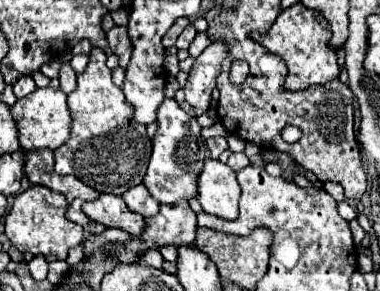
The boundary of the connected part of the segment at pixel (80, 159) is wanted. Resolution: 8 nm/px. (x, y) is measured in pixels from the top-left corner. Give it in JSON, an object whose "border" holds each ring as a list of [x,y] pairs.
{"border":[[[93,48],[89,54],[89,64],[87,64],[85,72],[77,76],[77,88],[67,96],[73,124],[71,124],[69,140],[61,148],[55,150],[55,172],[57,174],[73,174],[81,182],[95,188],[97,192],[121,196],[131,186],[137,186],[143,182],[145,168],[147,168],[149,156],[151,156],[151,142],[147,138],[145,126],[133,124],[133,114],[131,114],[133,110],[129,108],[129,104],[125,104],[123,90],[111,82],[111,70],[105,66],[105,60],[107,60],[105,52],[101,48]]]}

